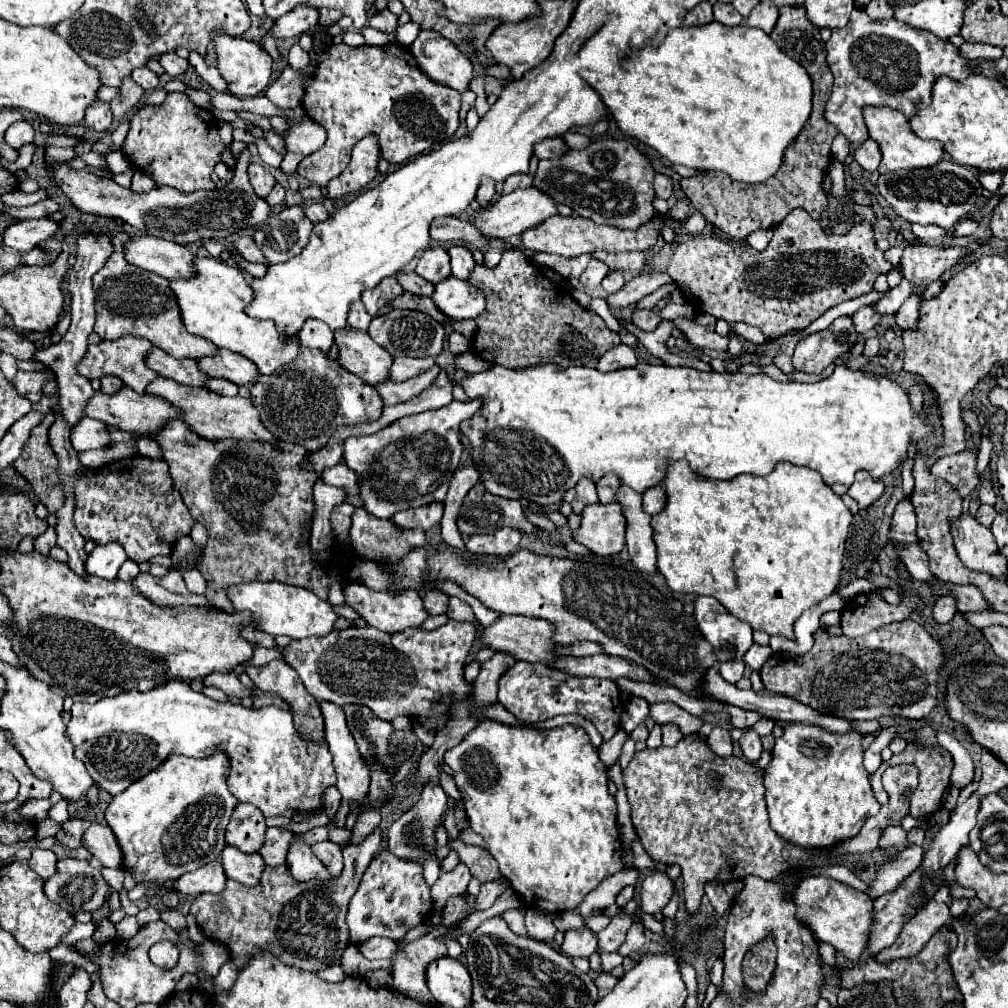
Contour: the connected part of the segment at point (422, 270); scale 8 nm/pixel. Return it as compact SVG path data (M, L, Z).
M429 248L423 252L423 256L417 262L415 272L429 280L431 284L437 284L451 276L451 266L449 266L449 256L443 248Z

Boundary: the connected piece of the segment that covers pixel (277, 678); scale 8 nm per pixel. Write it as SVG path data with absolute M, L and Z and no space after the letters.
M273 660L267 666L261 666L259 670L249 666L247 674L259 690L263 690L265 694L277 694L291 706L295 728L303 738L307 738L311 742L323 742L325 740L325 726L323 726L323 714L319 710L319 702L315 702L315 698L305 690L303 682L297 678L297 674L293 674L293 670L289 670L289 664L285 660Z

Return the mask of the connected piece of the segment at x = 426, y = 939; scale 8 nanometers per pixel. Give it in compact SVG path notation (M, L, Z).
M425 934L413 942L399 940L397 954L393 954L393 988L401 994L421 1002L423 1006L435 1006L435 998L427 988L427 966L447 956L447 946L441 938Z

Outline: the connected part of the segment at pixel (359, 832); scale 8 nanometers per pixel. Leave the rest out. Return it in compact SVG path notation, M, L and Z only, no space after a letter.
M365 810L359 814L355 826L353 826L353 838L351 844L361 842L367 834L371 834L381 822L381 810Z

